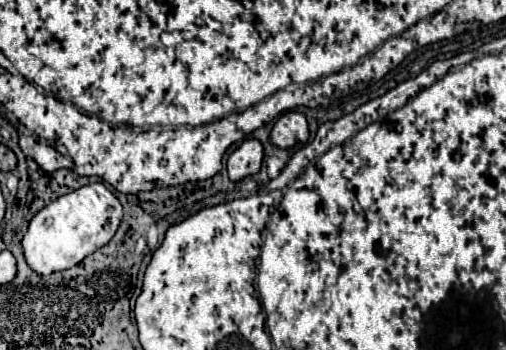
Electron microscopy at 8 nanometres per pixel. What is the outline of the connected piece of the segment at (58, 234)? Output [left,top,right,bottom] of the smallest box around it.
[22,183,122,275]

